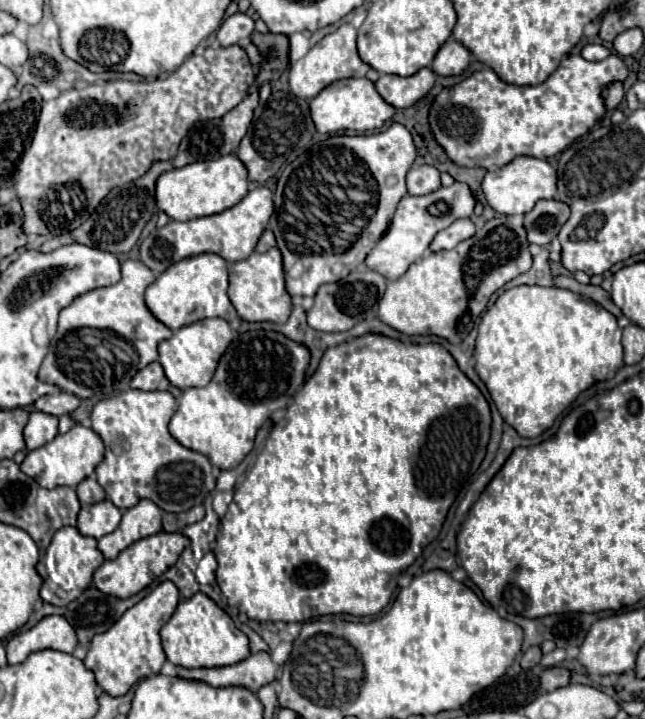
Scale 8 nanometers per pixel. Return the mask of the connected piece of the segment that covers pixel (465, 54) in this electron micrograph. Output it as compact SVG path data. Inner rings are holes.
M453 37L439 49L433 59L433 71L437 75L461 75L471 61L471 53Z

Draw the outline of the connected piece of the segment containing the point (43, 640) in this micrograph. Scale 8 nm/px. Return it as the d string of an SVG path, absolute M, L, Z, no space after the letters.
M49 615L43 617L29 631L21 631L7 641L7 663L17 665L27 659L27 655L43 649L55 649L63 653L73 653L77 647L77 635L65 617Z

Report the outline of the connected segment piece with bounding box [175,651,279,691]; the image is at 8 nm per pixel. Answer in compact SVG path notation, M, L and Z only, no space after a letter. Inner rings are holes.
M257 653L249 655L249 659L243 659L241 663L229 665L229 667L213 667L213 669L183 669L175 667L177 677L191 679L191 681L203 681L211 687L245 687L249 691L257 691L259 687L271 683L277 677L279 667L273 667L273 661L269 653Z

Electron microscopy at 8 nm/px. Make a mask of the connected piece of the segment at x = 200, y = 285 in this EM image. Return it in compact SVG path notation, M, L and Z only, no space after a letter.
M201 253L173 263L147 287L145 305L171 331L211 317L233 321L237 311L227 297L227 261L215 253Z

